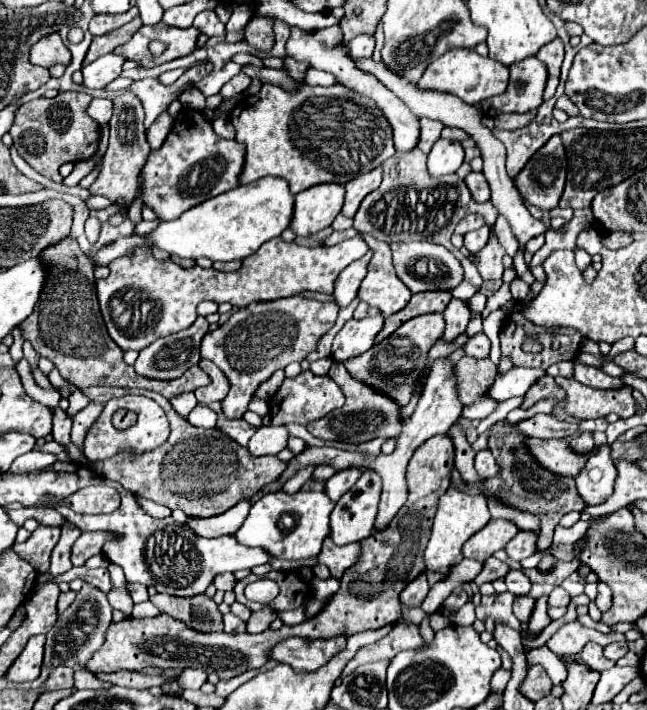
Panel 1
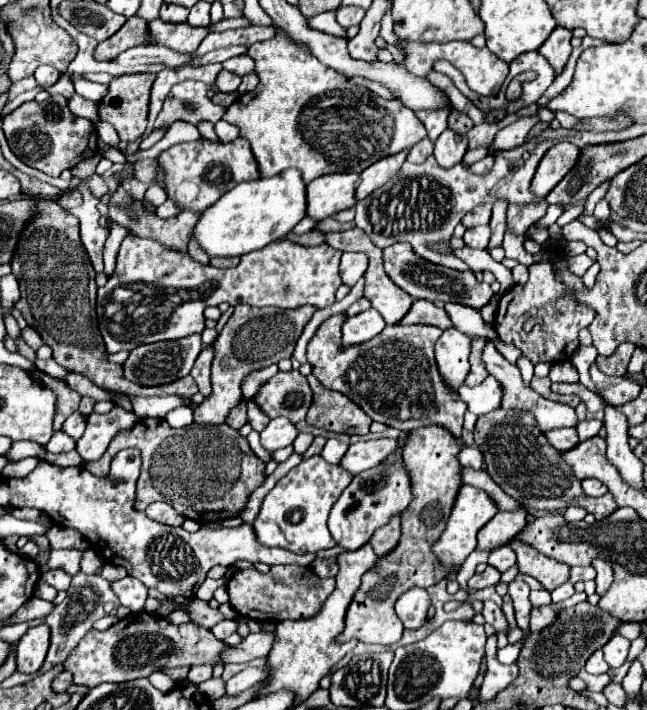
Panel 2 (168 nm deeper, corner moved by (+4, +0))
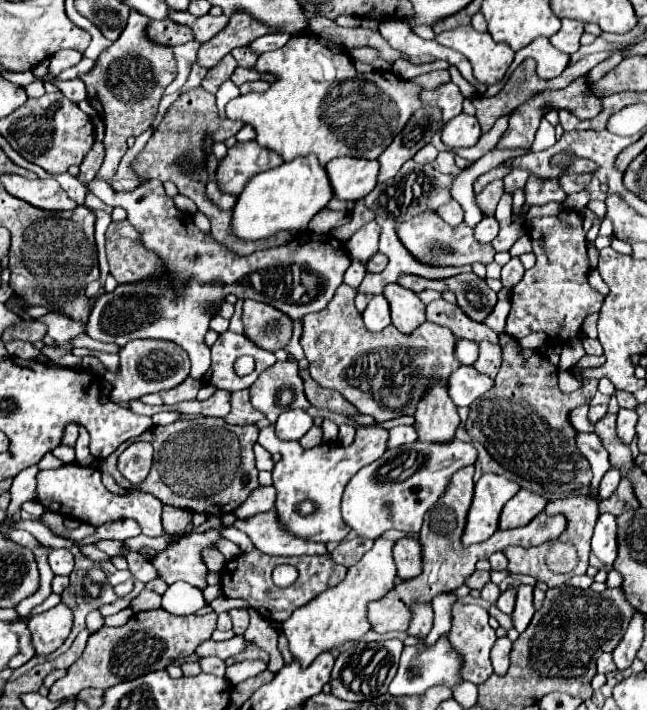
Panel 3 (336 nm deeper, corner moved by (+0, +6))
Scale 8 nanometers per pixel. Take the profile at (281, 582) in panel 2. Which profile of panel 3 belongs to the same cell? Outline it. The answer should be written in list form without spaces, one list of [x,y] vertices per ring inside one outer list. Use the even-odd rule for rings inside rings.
[[[252,549],[250,553],[242,553],[236,559],[228,561],[220,573],[220,587],[224,597],[240,597],[246,599],[252,609],[256,609],[262,617],[268,621],[276,619],[276,623],[286,621],[298,607],[312,601],[322,591],[338,585],[346,577],[346,567],[334,563],[330,553],[322,557],[274,557],[266,553],[258,553],[258,549]],[[278,565],[292,565],[298,569],[298,579],[290,585],[280,589],[272,581],[272,571]]]

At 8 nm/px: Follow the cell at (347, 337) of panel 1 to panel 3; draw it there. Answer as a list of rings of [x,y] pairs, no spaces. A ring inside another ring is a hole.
[[[376,295],[366,311],[364,311],[364,325],[368,331],[382,331],[390,325],[390,305],[384,299],[384,295]]]

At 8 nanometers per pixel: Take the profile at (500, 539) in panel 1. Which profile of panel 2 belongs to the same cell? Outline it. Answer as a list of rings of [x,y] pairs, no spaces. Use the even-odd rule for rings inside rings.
[[[500,511],[478,531],[478,551],[492,551],[510,543],[526,525],[526,511]]]

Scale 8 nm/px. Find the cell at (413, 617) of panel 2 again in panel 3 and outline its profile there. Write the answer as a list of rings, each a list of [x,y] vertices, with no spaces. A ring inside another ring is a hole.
[[[414,605],[408,635],[418,637],[418,639],[426,639],[430,629],[432,629],[432,607],[430,605]]]

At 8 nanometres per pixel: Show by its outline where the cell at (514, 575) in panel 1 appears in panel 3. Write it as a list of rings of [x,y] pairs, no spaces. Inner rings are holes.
[[[520,585],[518,587],[518,595],[516,595],[516,607],[514,607],[514,613],[512,613],[512,623],[514,623],[514,629],[518,633],[522,633],[532,615],[534,615],[534,605],[532,605],[532,585]]]

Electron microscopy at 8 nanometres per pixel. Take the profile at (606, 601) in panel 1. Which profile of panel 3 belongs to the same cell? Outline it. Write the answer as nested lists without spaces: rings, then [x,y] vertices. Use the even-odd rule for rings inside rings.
[[[600,515],[596,529],[594,529],[594,537],[592,537],[592,553],[604,563],[604,565],[612,565],[618,553],[618,543],[616,543],[616,517],[614,515]]]

